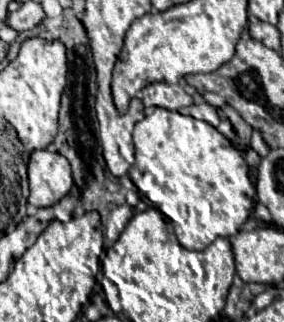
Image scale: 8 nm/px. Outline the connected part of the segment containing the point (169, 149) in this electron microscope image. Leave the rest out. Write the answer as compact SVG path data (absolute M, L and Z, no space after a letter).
M155 109L143 121L135 125L135 165L133 165L133 183L139 193L143 193L165 217L169 231L173 231L179 243L185 249L203 251L217 237L237 235L241 225L253 211L255 205L255 185L249 179L249 167L227 137L223 137L213 125L185 117L177 111Z

